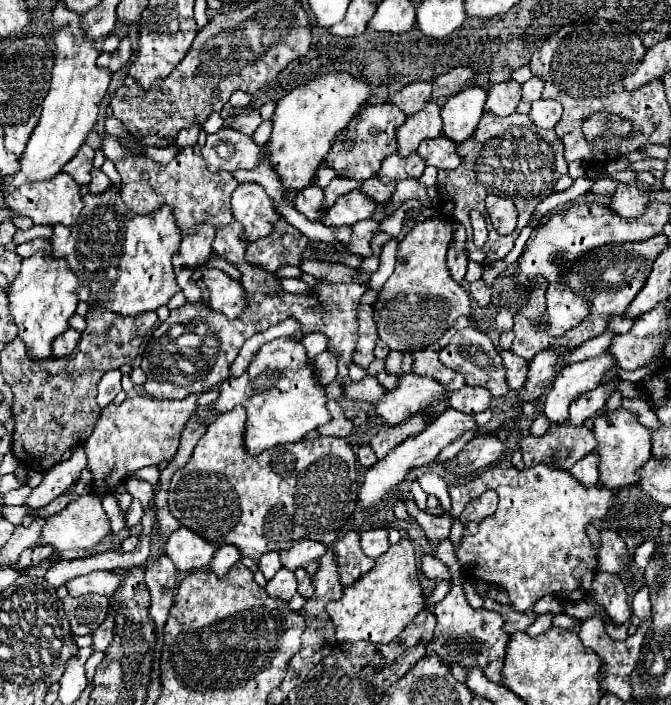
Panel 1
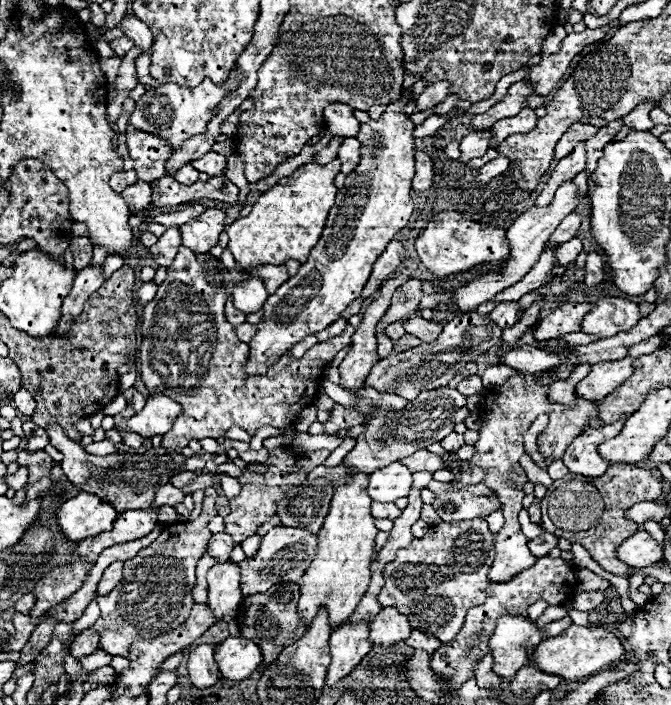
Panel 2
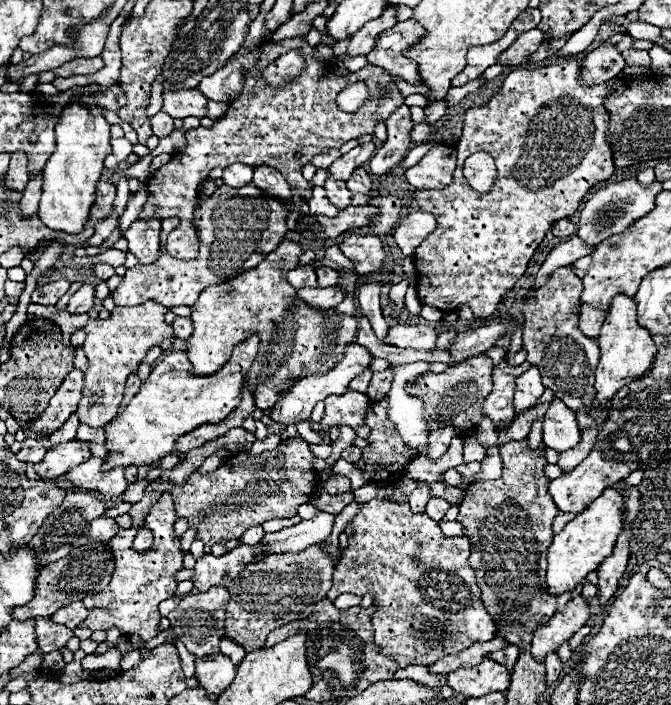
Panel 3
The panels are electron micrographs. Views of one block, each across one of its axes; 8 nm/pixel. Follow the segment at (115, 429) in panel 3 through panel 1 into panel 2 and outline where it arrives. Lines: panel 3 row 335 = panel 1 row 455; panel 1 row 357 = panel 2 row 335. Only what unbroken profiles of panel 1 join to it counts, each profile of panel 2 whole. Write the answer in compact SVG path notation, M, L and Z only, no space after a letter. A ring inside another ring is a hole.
M410 90L402 92L402 96L386 106L386 112L378 120L368 120L360 124L358 140L362 142L362 152L360 152L360 162L356 170L346 178L344 190L338 192L334 208L328 214L322 238L318 244L310 250L310 256L304 264L300 264L300 270L296 276L288 278L276 294L268 296L264 304L264 316L256 324L258 332L250 340L250 358L246 364L248 374L264 374L270 364L276 362L278 356L288 352L296 342L306 338L308 334L316 334L336 322L342 312L348 308L348 304L360 296L364 284L368 282L372 264L378 260L378 256L384 252L388 242L394 238L394 234L404 228L412 216L412 200L410 200L410 190L412 190L412 176L414 176L414 128L416 124L410 120L408 114L404 114L404 106L410 102Z

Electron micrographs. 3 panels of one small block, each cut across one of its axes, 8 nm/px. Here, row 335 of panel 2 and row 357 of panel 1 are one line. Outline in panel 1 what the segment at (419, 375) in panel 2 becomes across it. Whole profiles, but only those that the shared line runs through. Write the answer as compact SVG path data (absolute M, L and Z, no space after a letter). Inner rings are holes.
M470 322L468 328L460 330L456 336L452 336L450 344L440 350L440 360L444 366L460 372L466 380L466 384L470 386L482 386L486 390L490 390L492 398L494 400L502 400L508 392L510 392L510 386L506 382L506 368L504 368L504 362L502 362L502 356L498 354L496 346L492 344L490 336L482 334L474 322Z

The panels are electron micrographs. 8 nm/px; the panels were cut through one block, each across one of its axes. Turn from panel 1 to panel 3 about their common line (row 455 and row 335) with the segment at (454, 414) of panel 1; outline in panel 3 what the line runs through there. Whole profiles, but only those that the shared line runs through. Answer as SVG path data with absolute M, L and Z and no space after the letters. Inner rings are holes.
M396 324L388 330L386 344L398 348L416 348L416 350L434 350L436 348L438 332L426 324L418 326L404 326Z

